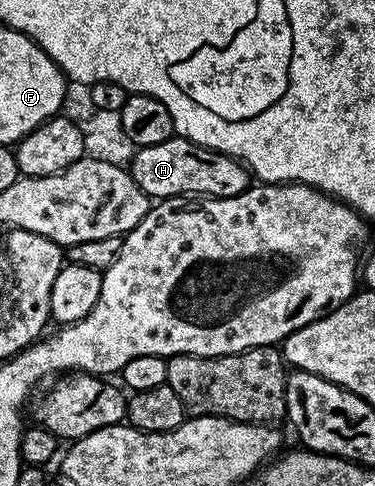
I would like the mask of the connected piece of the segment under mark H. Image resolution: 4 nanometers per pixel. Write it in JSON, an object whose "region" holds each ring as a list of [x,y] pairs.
{"region":[[[178,136],[161,144],[138,147],[130,160],[129,173],[133,181],[152,200],[180,196],[228,198],[237,196],[249,185],[249,171],[238,158],[230,158]]]}

